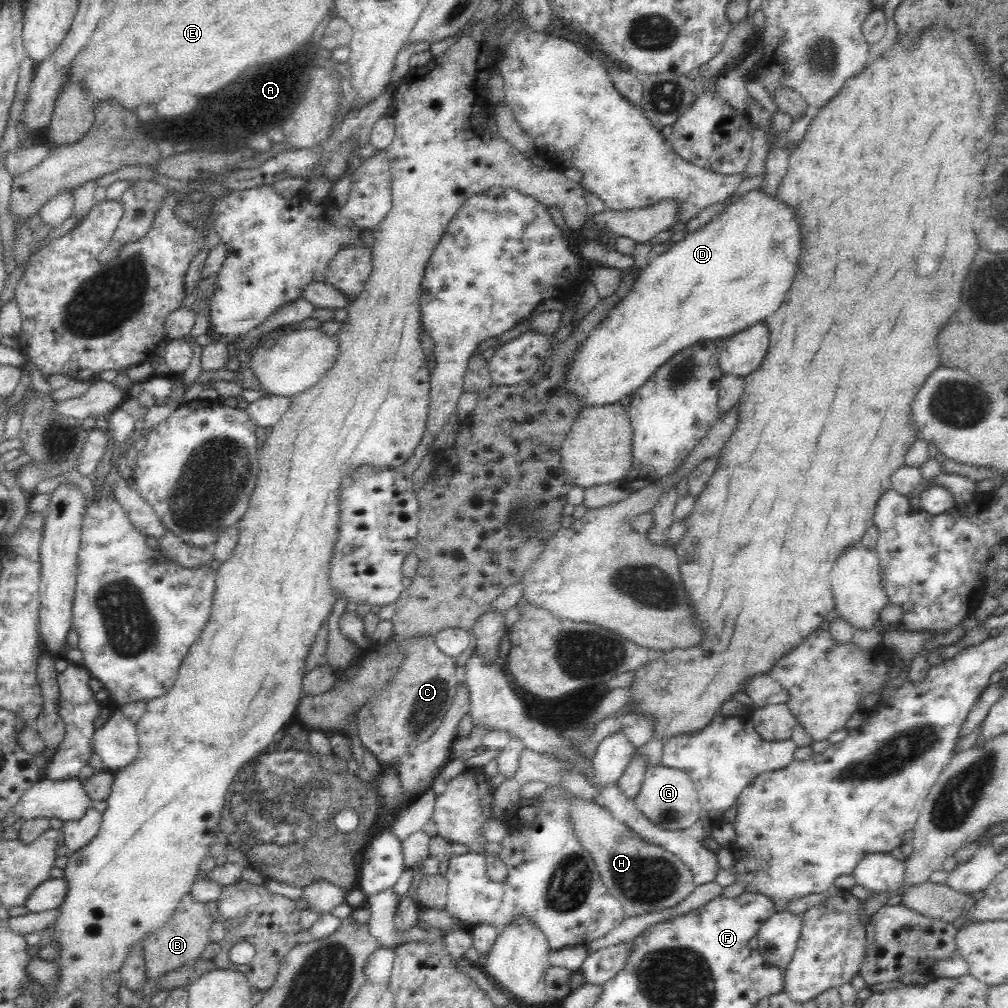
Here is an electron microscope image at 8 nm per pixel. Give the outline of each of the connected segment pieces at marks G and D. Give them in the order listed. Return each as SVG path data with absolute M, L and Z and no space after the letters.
M662 764L650 766L633 801L646 818L667 831L690 828L701 815L701 803L693 778L684 771Z
M761 188L752 189L746 194L738 197L732 204L726 206L718 218L714 218L708 222L706 226L697 229L693 233L686 234L684 240L678 241L670 245L666 252L651 258L647 266L641 271L639 277L633 282L630 292L609 312L609 315L600 321L600 324L590 333L590 336L578 348L574 360L571 361L569 371L567 372L567 387L575 392L576 396L585 404L594 404L596 406L604 406L607 404L618 403L622 396L632 395L633 392L640 388L656 372L656 368L660 368L660 364L668 361L676 352L682 351L683 348L692 346L703 340L713 340L718 338L726 338L735 335L737 332L743 331L753 323L764 321L772 312L776 312L780 308L780 304L784 302L794 276L796 276L796 268L798 268L798 258L800 258L800 224L796 220L794 209L788 206L783 200L778 200L775 196L770 196Z

